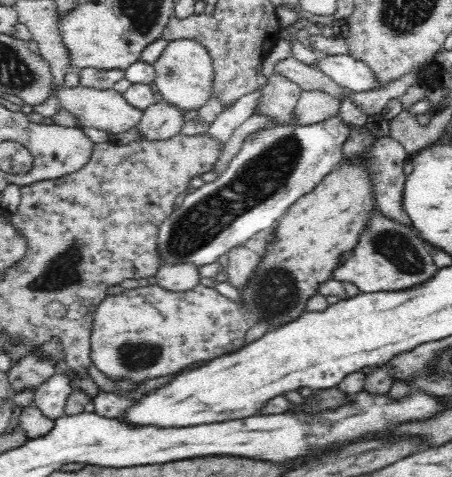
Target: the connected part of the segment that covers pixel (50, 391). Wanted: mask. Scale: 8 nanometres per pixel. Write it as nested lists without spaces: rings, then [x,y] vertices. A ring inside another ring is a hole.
[[[61,370],[35,390],[34,404],[48,418],[60,418],[64,415],[64,406],[72,392],[72,380],[62,374]]]

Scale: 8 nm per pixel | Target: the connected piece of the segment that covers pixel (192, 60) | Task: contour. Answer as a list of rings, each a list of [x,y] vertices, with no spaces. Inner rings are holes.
[[[182,39],[167,43],[166,48],[153,64],[154,84],[163,100],[184,111],[201,108],[212,97],[214,69],[212,59],[203,44],[195,40]]]

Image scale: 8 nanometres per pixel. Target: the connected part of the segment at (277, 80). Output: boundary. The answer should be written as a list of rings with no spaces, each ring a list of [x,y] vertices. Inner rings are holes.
[[[274,73],[262,89],[258,112],[270,117],[272,125],[289,125],[302,92],[295,82]]]

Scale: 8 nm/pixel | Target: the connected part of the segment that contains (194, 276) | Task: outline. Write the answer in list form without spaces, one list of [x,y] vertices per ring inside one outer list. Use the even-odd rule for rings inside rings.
[[[166,264],[156,273],[157,285],[172,292],[184,292],[200,284],[201,274],[195,264]]]

